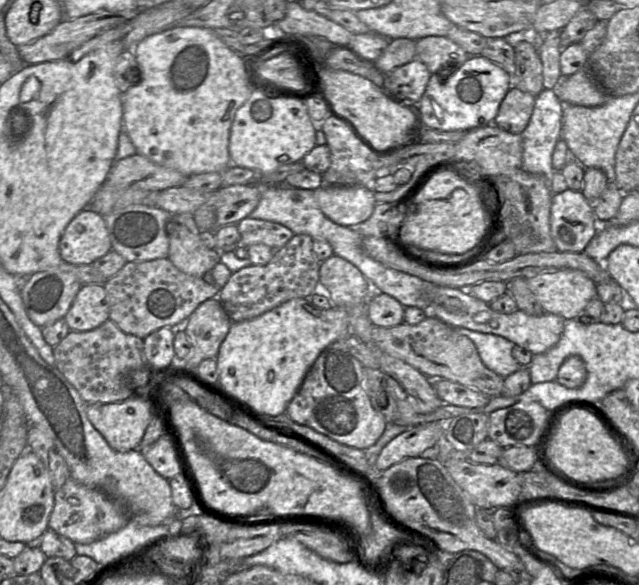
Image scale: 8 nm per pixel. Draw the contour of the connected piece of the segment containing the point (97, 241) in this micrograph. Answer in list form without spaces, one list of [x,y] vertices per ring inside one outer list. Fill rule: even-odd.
[[[91,208],[80,211],[66,226],[59,241],[63,261],[88,265],[112,250],[105,218]]]

